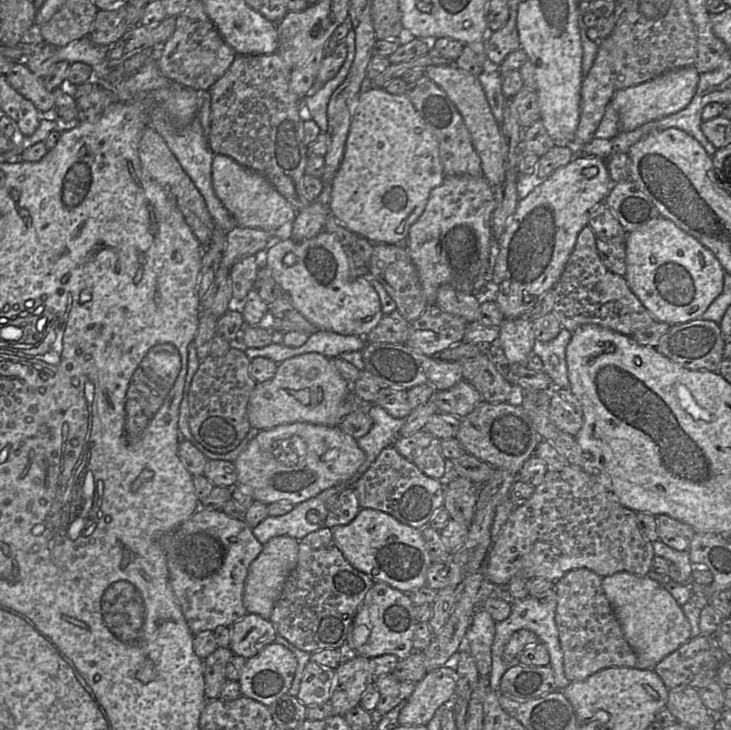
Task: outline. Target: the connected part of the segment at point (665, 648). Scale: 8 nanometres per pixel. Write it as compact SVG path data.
M618 572L602 578L602 588L637 656L636 668L653 670L666 656L691 639L690 624L681 606L658 582L647 576Z

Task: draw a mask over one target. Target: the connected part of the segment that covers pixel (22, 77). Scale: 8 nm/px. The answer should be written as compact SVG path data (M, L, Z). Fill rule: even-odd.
M16 62L5 76L8 83L24 98L30 100L39 112L53 112L54 92L48 91L43 78L34 75L24 62Z

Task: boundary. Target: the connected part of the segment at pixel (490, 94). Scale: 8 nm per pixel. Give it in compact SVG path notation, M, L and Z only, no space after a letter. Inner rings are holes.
M486 58L483 71L477 76L498 124L503 121L504 109L510 99L502 93L502 74L499 67Z

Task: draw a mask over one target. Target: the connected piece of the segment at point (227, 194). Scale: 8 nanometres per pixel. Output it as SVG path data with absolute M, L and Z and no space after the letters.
M215 154L213 157L212 185L216 196L234 218L236 226L275 231L296 218L297 210L266 177L226 155Z

